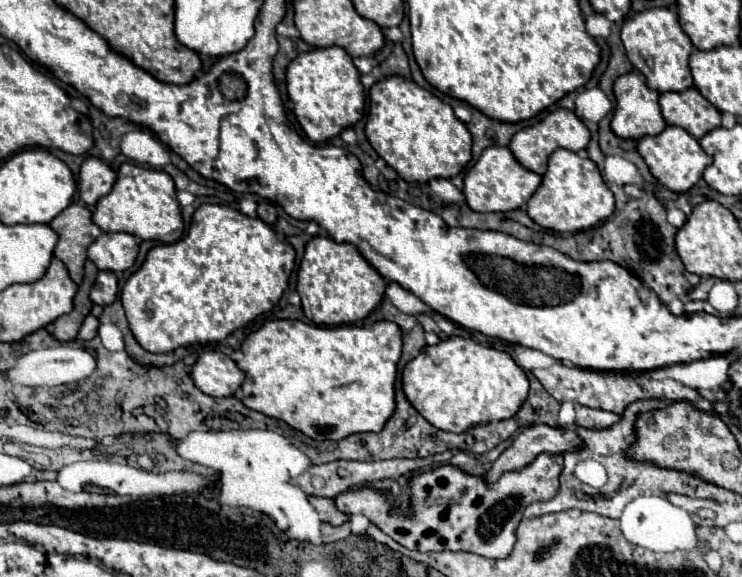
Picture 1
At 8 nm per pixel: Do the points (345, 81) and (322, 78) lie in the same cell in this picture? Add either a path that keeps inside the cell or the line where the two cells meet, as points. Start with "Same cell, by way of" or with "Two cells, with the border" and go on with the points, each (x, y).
Same cell, by way of (332, 84)

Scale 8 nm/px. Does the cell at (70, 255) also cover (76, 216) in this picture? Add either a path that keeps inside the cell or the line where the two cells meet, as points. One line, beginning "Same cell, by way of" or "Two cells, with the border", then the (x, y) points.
Same cell, by way of (72, 236)

